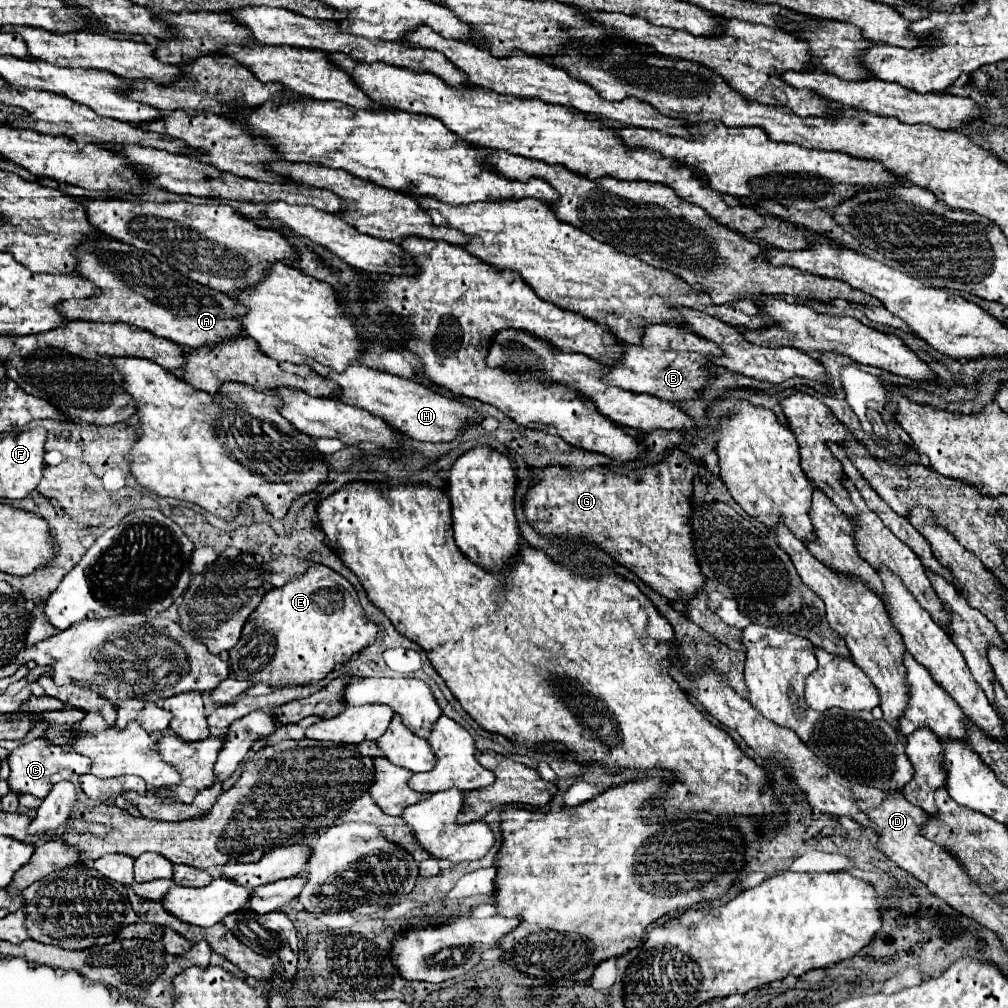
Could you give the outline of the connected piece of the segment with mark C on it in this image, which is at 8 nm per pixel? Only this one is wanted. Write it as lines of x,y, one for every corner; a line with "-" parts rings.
42,736
42,738
36,738
36,740
28,742
28,744
20,744
16,750
12,750
10,756
8,756
8,764
10,764
10,778
8,778
10,790
31,794
43,800
56,782
62,782
62,780
76,782
76,778
80,774
90,772
92,762
90,762
90,758
84,758
82,754
76,754
74,746
70,746
70,744
56,746
56,744
50,744

